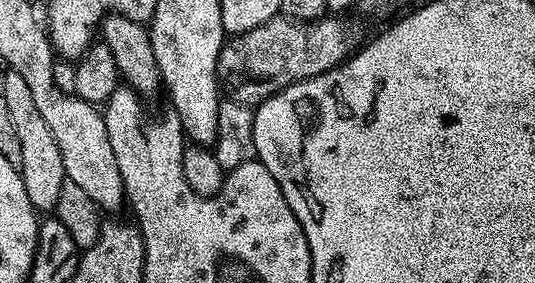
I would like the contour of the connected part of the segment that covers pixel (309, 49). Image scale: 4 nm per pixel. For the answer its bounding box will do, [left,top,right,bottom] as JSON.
[218,16,355,108]

